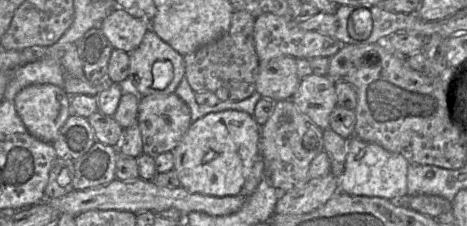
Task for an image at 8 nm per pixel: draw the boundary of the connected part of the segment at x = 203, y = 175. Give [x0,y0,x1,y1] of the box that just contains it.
[171,110,261,197]

